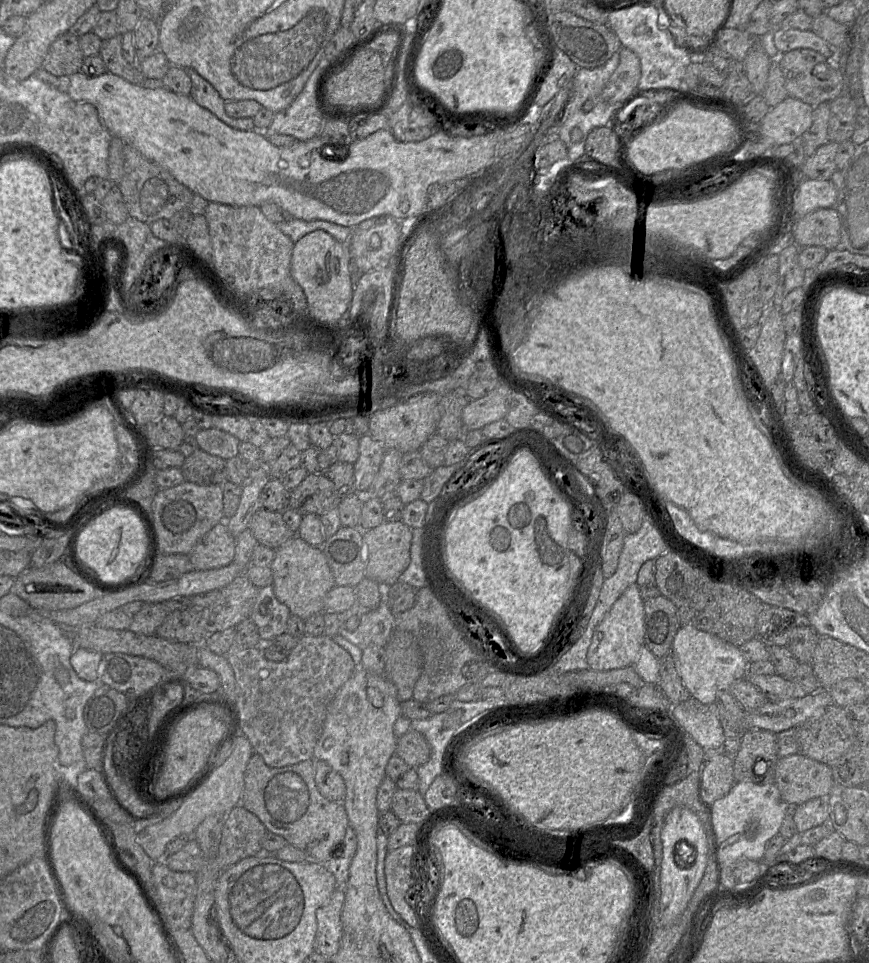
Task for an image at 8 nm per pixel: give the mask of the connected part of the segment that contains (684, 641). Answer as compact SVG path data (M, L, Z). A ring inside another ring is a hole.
M692 626L680 627L672 643L672 652L683 685L692 698L705 705L713 705L720 691L729 691L748 671L748 662L738 646Z

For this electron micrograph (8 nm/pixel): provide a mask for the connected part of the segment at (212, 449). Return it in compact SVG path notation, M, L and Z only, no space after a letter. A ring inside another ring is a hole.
M215 427L200 429L195 438L199 448L211 455L224 460L238 455L240 440L226 431Z

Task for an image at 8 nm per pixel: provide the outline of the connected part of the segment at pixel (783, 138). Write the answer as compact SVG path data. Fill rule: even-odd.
M787 97L759 122L762 137L773 140L774 146L797 142L813 122L813 108L800 99Z

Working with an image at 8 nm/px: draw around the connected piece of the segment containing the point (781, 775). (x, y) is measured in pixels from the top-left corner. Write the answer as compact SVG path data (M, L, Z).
M801 753L779 758L775 771L775 784L782 800L789 807L827 797L834 785L831 767Z

